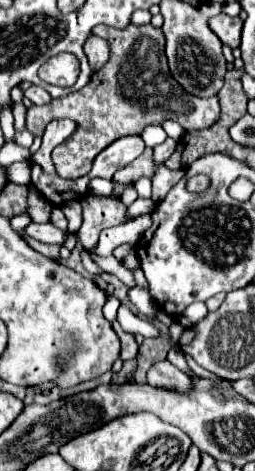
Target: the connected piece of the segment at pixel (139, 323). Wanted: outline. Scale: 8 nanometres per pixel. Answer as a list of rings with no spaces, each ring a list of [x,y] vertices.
[[[121,304],[119,312],[117,312],[117,320],[119,324],[123,326],[125,332],[131,332],[131,334],[143,334],[145,338],[157,338],[161,332],[145,318],[139,318],[137,314],[133,314],[127,306]]]

